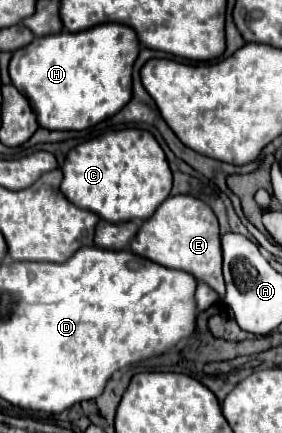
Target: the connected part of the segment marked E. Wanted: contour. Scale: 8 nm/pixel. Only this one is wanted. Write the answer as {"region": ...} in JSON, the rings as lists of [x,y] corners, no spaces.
{"region":[[[170,196],[160,204],[152,218],[144,220],[136,238],[132,240],[130,248],[154,260],[166,268],[178,268],[190,272],[200,282],[206,282],[214,288],[220,298],[224,298],[224,278],[222,278],[222,246],[220,246],[220,232],[218,220],[210,206],[194,196]]]}

